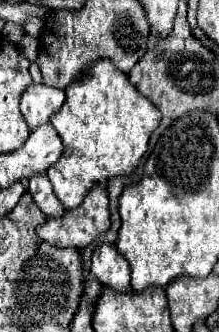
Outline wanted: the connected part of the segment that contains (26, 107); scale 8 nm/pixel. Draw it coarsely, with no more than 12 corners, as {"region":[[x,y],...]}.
{"region":[[31,85],[21,113],[31,131],[65,103],[65,91]]}

